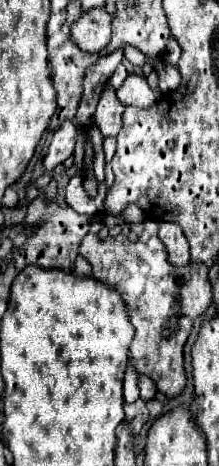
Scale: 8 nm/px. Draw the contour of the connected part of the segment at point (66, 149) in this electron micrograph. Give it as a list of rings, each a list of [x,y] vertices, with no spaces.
[[[66,120],[52,136],[52,144],[48,148],[48,156],[44,158],[44,166],[48,170],[54,170],[60,162],[68,160],[74,152],[74,144],[76,144],[76,126],[74,122]]]

